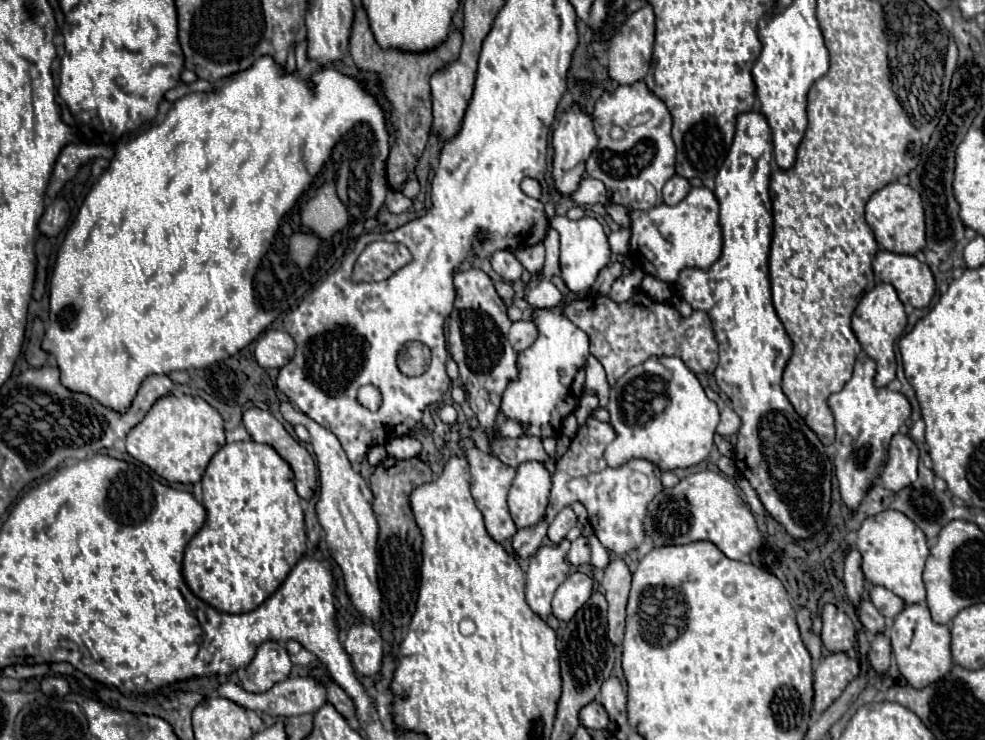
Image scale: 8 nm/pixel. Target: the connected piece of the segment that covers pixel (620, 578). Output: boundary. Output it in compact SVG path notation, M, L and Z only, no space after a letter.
M622 559L610 561L604 571L602 587L608 601L608 637L614 645L618 645L624 637L630 583L632 583L632 573L628 565Z

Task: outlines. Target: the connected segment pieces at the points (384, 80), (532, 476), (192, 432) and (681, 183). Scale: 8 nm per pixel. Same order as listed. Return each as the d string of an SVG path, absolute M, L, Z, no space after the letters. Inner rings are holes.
M360 7L356 11L352 35L350 35L350 55L360 71L374 71L378 73L378 83L384 91L384 99L390 103L392 113L392 125L394 125L394 143L390 147L388 155L388 167L386 177L388 185L394 191L400 191L408 175L416 169L422 151L428 143L430 125L432 125L432 99L430 99L430 75L438 71L438 67L446 67L446 63L454 63L458 59L458 51L462 45L462 35L458 31L450 33L448 39L430 53L402 53L396 49L380 49L374 41L374 35L370 31L368 19L364 9Z
M528 461L518 467L508 493L510 515L518 529L534 527L546 517L550 489L550 475L542 463Z
M166 395L158 399L126 437L126 451L168 483L198 483L222 445L222 417L204 399L190 395Z
M674 175L662 189L662 195L664 195L664 203L666 205L674 205L674 203L680 203L688 193L690 193L690 183L688 179L682 179L680 175Z

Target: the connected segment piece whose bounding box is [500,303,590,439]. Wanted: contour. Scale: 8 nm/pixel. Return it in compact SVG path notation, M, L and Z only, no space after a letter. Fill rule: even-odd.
M564 305L534 309L532 321L538 327L538 337L534 345L518 353L518 377L512 379L502 395L500 411L508 419L526 427L524 435L538 435L544 439L542 429L558 429L558 423L578 407L586 381L586 359L590 355L590 341L584 331L580 331L564 315ZM576 383L576 395L574 395Z

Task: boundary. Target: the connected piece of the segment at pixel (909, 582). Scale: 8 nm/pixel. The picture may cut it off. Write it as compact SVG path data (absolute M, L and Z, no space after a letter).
M882 511L876 517L868 517L862 523L854 545L862 553L862 571L870 583L894 591L908 605L926 601L922 567L930 555L930 549L926 545L924 531L912 519L906 519L900 511Z

